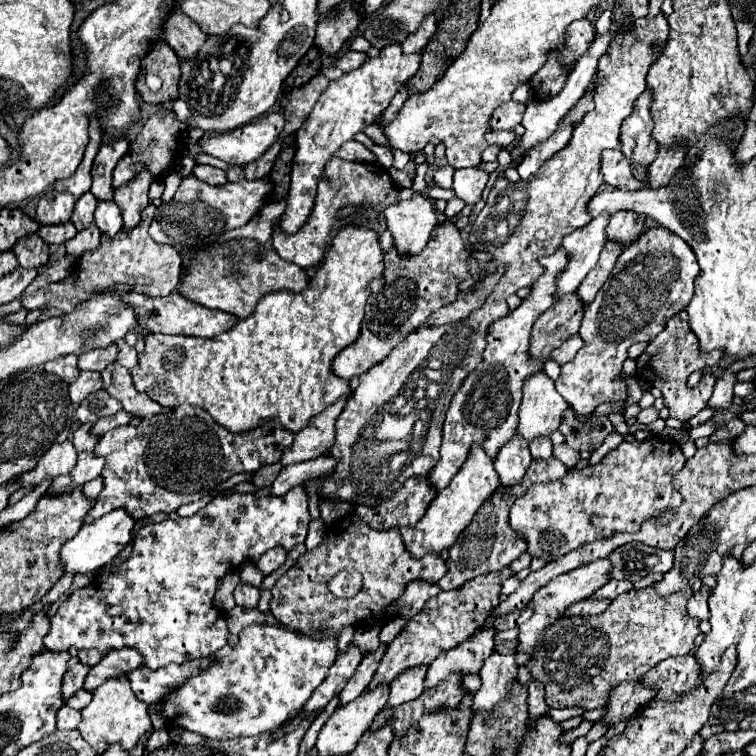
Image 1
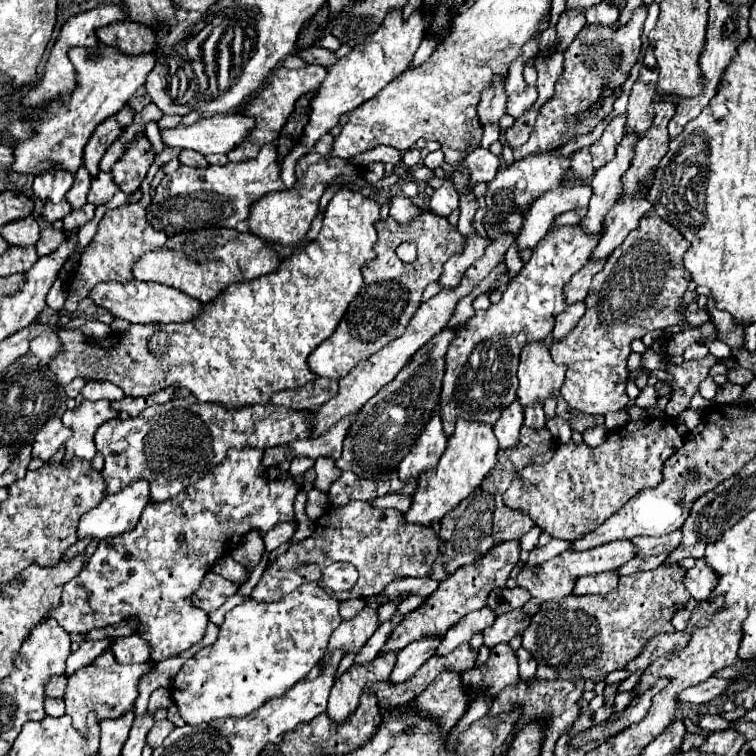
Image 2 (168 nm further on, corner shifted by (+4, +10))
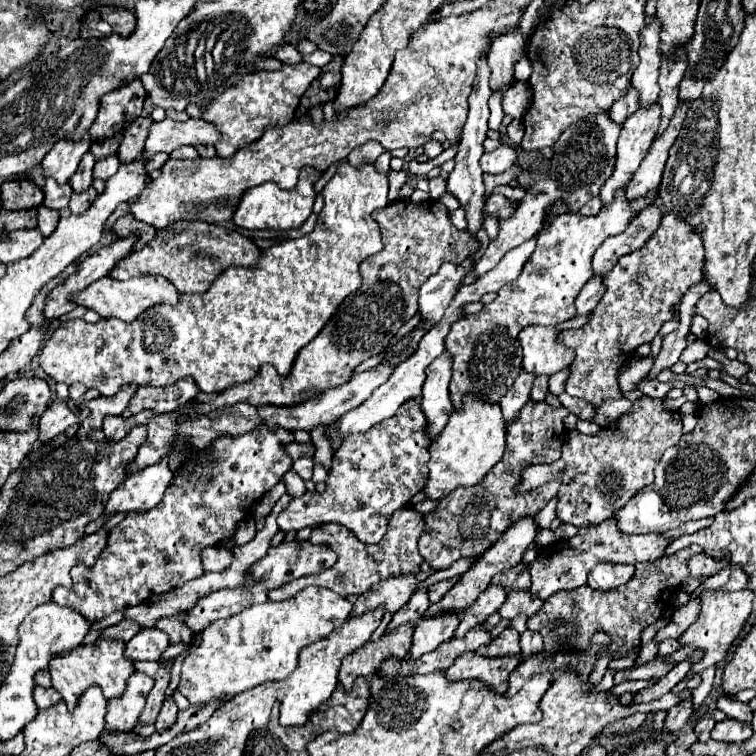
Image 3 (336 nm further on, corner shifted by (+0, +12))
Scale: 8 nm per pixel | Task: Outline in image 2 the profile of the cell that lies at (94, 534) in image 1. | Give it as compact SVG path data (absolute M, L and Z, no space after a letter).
M134 480L124 490L106 496L96 508L92 508L80 518L78 538L92 536L98 540L106 540L110 536L132 530L138 524L140 514L148 502L148 480Z

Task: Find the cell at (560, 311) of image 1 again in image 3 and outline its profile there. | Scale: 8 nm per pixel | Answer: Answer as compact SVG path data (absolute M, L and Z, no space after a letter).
M648 206L644 208L630 224L624 232L610 236L594 254L592 258L592 268L594 268L594 276L604 276L610 268L616 266L618 258L634 252L636 248L640 248L646 240L648 234L652 234L656 230L656 226L660 224L662 212L658 206Z

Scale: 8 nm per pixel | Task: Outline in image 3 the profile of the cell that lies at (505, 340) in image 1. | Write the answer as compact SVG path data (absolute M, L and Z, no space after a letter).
M622 188L622 192L616 192L614 202L596 216L580 216L578 212L556 216L552 228L548 228L548 232L540 232L538 246L528 264L524 264L520 276L512 284L500 288L496 300L486 304L478 314L464 316L464 320L452 324L444 344L452 356L450 400L454 408L462 408L462 398L468 394L474 394L476 398L492 404L504 398L522 370L522 352L518 340L522 328L528 324L556 326L564 320L570 320L576 312L576 296L592 278L590 262L596 248L608 236L620 234L644 206L648 206L648 200L624 204Z

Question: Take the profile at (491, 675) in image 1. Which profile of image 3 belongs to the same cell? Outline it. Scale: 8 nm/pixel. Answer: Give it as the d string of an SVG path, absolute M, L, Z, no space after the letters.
M510 592L506 602L500 606L498 614L504 620L512 620L516 614L526 614L528 618L534 616L540 608L542 608L542 600L536 600L536 596L532 596L530 592Z

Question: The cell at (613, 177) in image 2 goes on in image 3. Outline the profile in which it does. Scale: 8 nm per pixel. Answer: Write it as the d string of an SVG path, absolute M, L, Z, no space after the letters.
M654 104L652 108L638 108L622 124L614 172L600 186L602 208L608 208L608 204L614 200L616 192L632 180L632 176L638 170L640 162L644 160L650 144L654 142L658 124L660 124L660 106L658 104Z

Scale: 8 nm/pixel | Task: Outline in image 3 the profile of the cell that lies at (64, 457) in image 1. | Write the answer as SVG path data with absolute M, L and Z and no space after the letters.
M56 398L40 418L40 426L38 426L40 442L42 444L52 442L56 436L64 434L66 428L70 428L74 424L78 424L78 416L68 408L68 404L64 400Z

